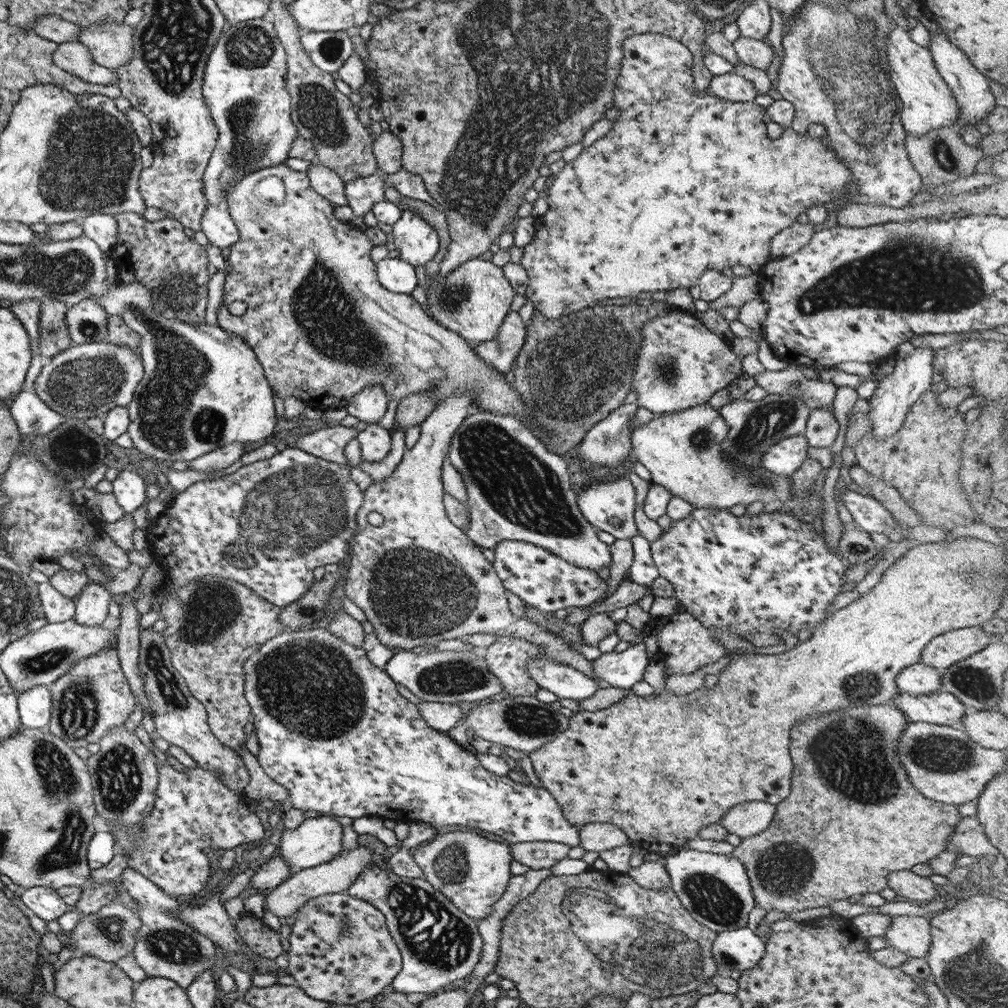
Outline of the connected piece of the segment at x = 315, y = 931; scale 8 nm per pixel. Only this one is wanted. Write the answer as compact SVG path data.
M347 892L315 896L307 900L295 915L292 932L285 942L289 954L288 973L308 996L335 1005L356 1005L382 994L402 970L401 950L388 930L385 916L366 900L355 899Z

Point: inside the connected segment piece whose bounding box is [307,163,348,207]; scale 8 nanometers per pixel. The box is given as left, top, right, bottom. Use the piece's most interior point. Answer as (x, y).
(325, 182)

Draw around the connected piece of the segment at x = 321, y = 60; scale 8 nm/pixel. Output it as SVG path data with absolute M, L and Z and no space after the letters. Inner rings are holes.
M345 30L302 32L300 41L302 41L304 51L308 53L314 65L329 73L336 73L344 62L346 62L346 59L355 54L349 31Z

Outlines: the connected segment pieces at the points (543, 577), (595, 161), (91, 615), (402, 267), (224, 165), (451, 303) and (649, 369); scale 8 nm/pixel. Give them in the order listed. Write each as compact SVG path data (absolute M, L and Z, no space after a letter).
M502 540L493 551L492 566L504 589L520 597L524 604L542 612L562 614L568 607L586 607L604 599L608 592L608 584L601 580L598 572L578 568L542 546L522 540Z
M638 34L624 40L624 44L622 45L624 45L624 48L622 48L622 51L624 51L624 60L622 60L622 68L620 68L620 74L618 74L616 80L616 88L613 88L612 92L615 97L613 104L615 104L615 108L622 111L622 115L620 115L618 119L613 120L615 126L606 136L604 136L604 138L596 140L589 148L584 148L576 160L567 163L564 170L556 174L549 182L550 186L545 193L546 200L549 204L548 211L540 218L536 218L536 235L530 244L523 248L524 256L522 256L520 264L526 269L528 275L528 288L526 289L525 295L532 300L535 310L540 310L540 312L542 312L544 316L549 317L550 320L558 320L558 318L562 318L562 316L566 316L566 314L570 314L570 312L580 312L580 310L584 310L585 308L598 306L601 304L602 300L608 300L608 298L626 298L626 296L635 298L636 294L640 294L640 292L652 293L658 292L659 290L666 291L667 289L672 288L692 288L692 286L698 285L700 276L704 274L706 270L724 270L724 268L732 268L733 266L748 266L750 270L757 273L764 264L771 260L768 256L770 256L770 242L774 239L774 236L777 236L782 229L792 226L794 222L797 222L796 218L798 218L800 214L806 213L806 210L812 208L812 206L831 208L832 200L842 200L842 198L844 198L844 188L848 187L853 182L853 175L851 174L849 167L843 162L842 157L838 157L838 155L836 155L833 150L827 148L823 142L814 140L809 136L805 138L805 136L797 134L791 127L784 130L783 137L771 140L767 136L767 125L764 122L764 116L767 114L766 108L759 106L756 102L732 103L712 97L710 92L700 92L700 90L696 90L692 76L692 60L694 60L694 57L692 57L692 51L680 41L661 34Z
M94 582L86 586L81 595L76 602L73 620L84 626L102 624L109 615L108 606L112 598L110 594L102 585Z
M385 257L377 262L376 277L384 288L395 293L410 295L418 286L418 277L416 277L414 267L398 257Z
M263 17L246 20L224 30L208 57L202 93L219 139L206 168L206 212L202 214L200 226L214 247L232 247L240 240L238 227L226 202L229 185L262 168L285 163L293 141L298 138L291 119L291 95L286 89L286 74L286 50L272 22Z
M480 257L458 265L448 276L438 272L432 279L426 278L425 293L429 304L426 313L443 327L458 333L472 346L494 340L500 325L511 311L515 296L502 267Z
M678 308L671 309L644 323L640 329L642 346L636 357L634 378L631 380L631 392L635 392L638 399L636 407L646 408L655 414L672 413L696 405L709 402L718 390L728 388L733 380L744 374L742 358L732 352L732 348L706 327L707 321L690 315Z

